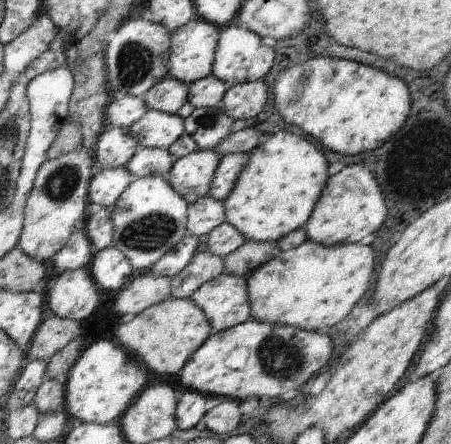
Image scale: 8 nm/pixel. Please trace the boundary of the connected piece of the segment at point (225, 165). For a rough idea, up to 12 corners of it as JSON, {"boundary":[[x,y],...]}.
{"boundary":[[247,153],[220,158],[208,192],[224,201],[248,161]]}

